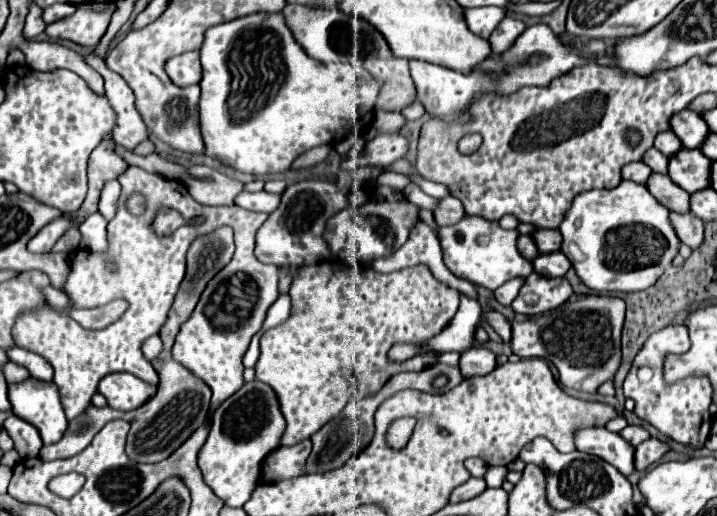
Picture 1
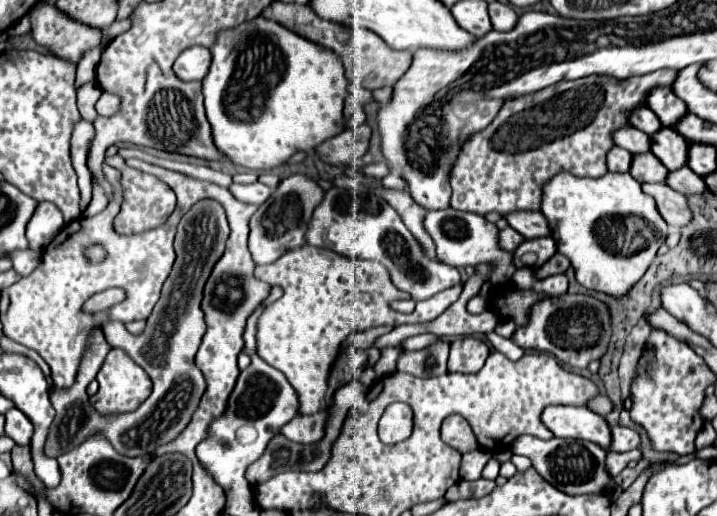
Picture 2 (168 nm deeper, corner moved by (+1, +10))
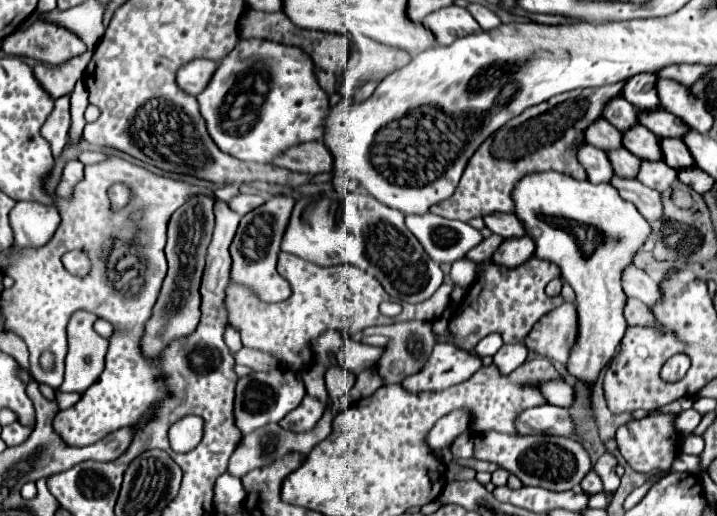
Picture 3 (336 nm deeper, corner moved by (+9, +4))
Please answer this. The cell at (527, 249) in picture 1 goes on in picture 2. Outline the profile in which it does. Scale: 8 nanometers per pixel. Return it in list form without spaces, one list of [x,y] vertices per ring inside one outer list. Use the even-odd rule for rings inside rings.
[[[506,228],[506,230],[502,230],[500,232],[500,246],[504,246],[504,250],[510,250],[510,252],[514,252],[516,250],[516,246],[520,246],[520,242],[524,240],[524,236],[522,234],[518,234],[514,228]]]

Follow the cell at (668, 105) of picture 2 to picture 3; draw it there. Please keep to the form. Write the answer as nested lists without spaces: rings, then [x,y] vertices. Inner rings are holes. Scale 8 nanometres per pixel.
[[[640,74],[632,76],[632,80],[624,82],[622,98],[626,98],[636,110],[656,110],[660,106],[656,94],[656,74]]]

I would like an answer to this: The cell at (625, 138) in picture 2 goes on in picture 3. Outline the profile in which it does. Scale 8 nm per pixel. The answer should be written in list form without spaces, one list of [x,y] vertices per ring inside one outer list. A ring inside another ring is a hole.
[[[604,118],[596,120],[596,124],[590,124],[584,130],[584,140],[602,150],[614,150],[614,148],[622,146],[620,130],[612,128],[612,124],[608,124],[608,120],[604,120]]]

